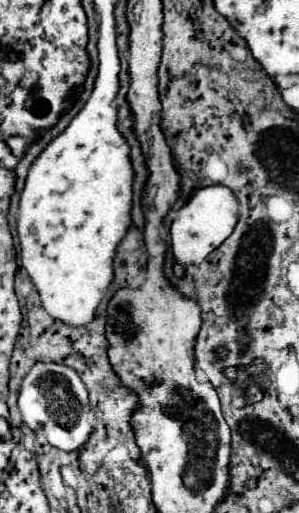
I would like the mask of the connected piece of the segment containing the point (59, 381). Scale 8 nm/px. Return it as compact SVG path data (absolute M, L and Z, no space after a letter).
M37 361L21 381L17 405L25 425L35 433L43 433L45 439L57 449L75 451L85 445L91 435L87 387L77 371L63 363Z

